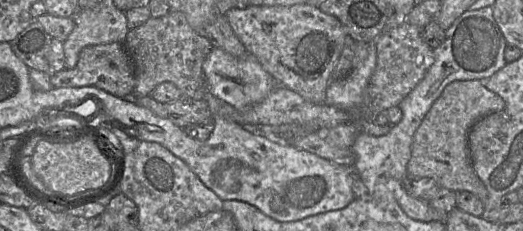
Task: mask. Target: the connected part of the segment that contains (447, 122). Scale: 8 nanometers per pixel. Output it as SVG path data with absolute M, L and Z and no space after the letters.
M459 80L446 86L440 97L434 102L417 128L412 142L411 158L407 164L407 179L415 180L424 177L433 179L441 188L456 193L468 191L476 195L483 204L488 198L488 191L484 183L475 173L468 144L468 134L473 125L481 118L502 111L506 107L505 101L496 93L488 90L486 80Z

